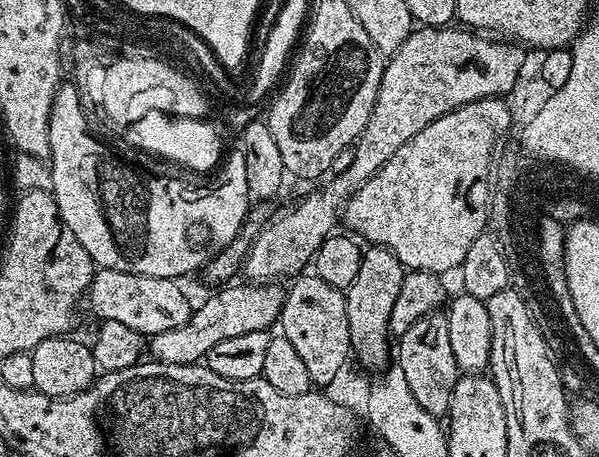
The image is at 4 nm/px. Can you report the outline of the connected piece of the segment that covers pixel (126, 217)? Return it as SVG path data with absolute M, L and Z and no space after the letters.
M69 81L62 82L57 88L53 104L51 105L51 117L49 118L49 153L47 156L47 164L50 171L50 179L53 182L51 194L53 200L57 202L57 208L61 214L61 219L65 222L65 227L71 229L71 233L75 233L75 237L79 241L79 245L83 245L83 249L87 249L87 253L93 258L94 264L98 268L106 267L107 269L119 269L127 273L139 273L147 277L163 277L164 279L180 280L181 275L189 275L192 271L197 271L212 263L214 257L221 252L227 245L231 245L233 240L242 234L241 226L245 223L245 214L249 211L249 203L251 204L251 196L247 189L247 161L243 157L240 149L234 149L228 152L227 158L224 160L223 166L216 172L217 179L213 179L210 183L204 183L204 178L193 177L195 179L164 179L161 175L148 175L145 171L140 171L137 167L132 167L129 163L124 163L95 132L89 128L89 119L85 116L85 111L81 108L82 92L77 92L77 87Z

